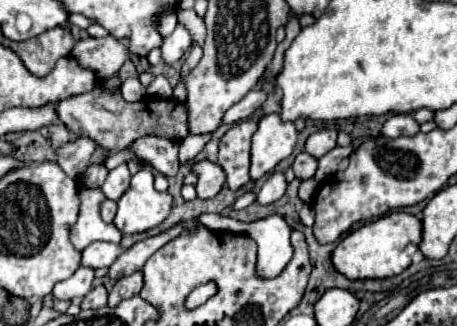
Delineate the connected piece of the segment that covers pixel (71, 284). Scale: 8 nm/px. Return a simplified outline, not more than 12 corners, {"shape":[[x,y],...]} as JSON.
{"shape":[[80,266],[52,294],[82,300],[92,290],[94,270]]}

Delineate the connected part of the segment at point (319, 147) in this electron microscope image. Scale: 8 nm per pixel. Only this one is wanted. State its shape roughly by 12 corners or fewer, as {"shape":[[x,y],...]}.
{"shape":[[320,130],[306,142],[306,152],[322,158],[336,148],[336,130]]}

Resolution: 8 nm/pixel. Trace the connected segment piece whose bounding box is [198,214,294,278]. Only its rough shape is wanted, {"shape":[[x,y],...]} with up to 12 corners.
{"shape":[[200,214],[210,230],[248,234],[258,244],[256,274],[276,278],[294,256],[280,214],[242,222]]}

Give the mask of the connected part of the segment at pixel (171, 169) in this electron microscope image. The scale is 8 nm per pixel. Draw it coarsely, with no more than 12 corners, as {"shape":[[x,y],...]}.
{"shape":[[144,136],[128,146],[164,176],[180,168],[178,142]]}

